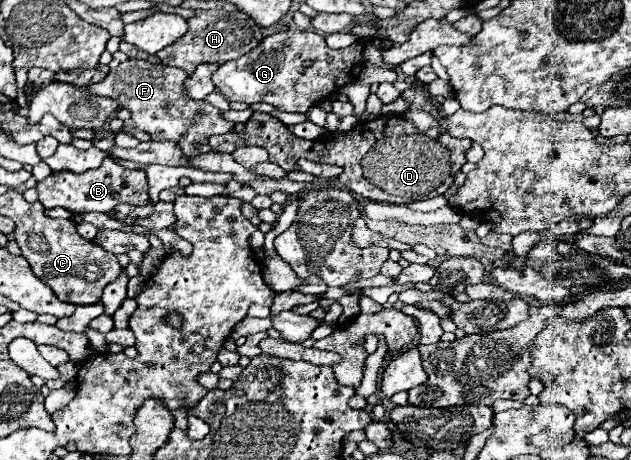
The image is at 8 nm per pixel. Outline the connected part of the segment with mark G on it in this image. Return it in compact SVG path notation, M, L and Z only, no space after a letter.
M287 30L285 42L289 42L289 50L251 50L237 60L221 64L213 72L213 82L225 100L245 104L267 102L281 112L307 112L313 104L329 98L333 90L357 80L359 70L363 68L361 42L341 50L331 50L321 34L309 30Z

